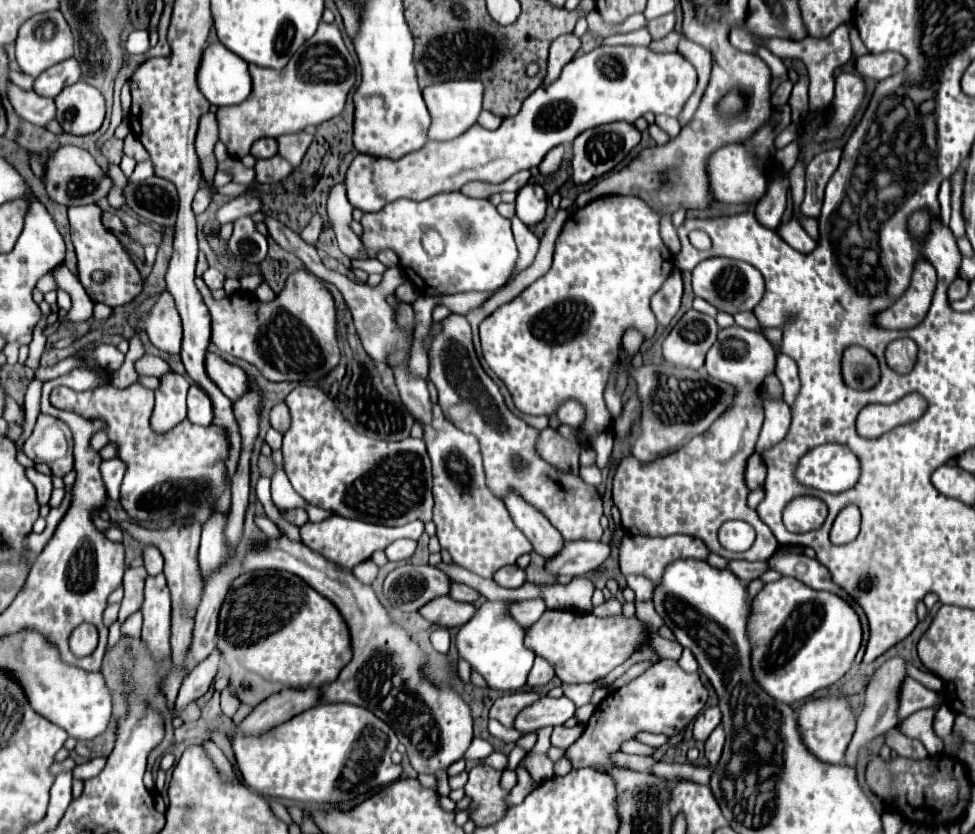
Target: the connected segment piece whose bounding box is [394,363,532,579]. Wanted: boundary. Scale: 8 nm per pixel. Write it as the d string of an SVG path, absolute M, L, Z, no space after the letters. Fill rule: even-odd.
M408 363L394 369L396 385L400 391L400 399L410 409L414 421L418 421L424 429L424 443L432 461L434 475L434 523L438 527L438 541L442 549L450 553L450 557L466 567L468 571L492 579L492 575L504 567L516 563L516 559L524 553L532 551L526 535L514 525L510 513L506 511L504 501L496 499L484 481L482 469L482 453L478 449L478 439L474 435L466 435L456 429L442 413L440 405L434 405L428 395L426 381L412 379L404 369Z

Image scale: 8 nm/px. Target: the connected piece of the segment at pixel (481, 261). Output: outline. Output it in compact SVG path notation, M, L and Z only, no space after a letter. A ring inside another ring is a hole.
M438 193L426 201L398 199L386 205L382 211L368 213L362 217L362 235L360 241L368 257L376 257L384 249L392 249L406 277L416 285L420 293L432 297L454 295L462 291L492 291L504 285L514 269L518 259L518 249L512 237L510 219L502 217L488 199L472 199L464 193Z

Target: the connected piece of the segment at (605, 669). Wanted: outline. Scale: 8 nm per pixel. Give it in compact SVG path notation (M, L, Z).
M546 609L546 615L540 617L538 623L530 625L526 629L526 647L534 651L534 655L544 657L554 669L556 677L562 683L592 683L600 677L606 677L614 667L622 665L638 645L646 643L646 627L636 617L626 619L620 617L596 617L592 613L568 613L568 611L550 611Z

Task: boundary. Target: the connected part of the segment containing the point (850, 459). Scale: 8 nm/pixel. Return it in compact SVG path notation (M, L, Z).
M822 445L802 457L796 477L814 489L840 493L856 485L860 463L844 445Z

